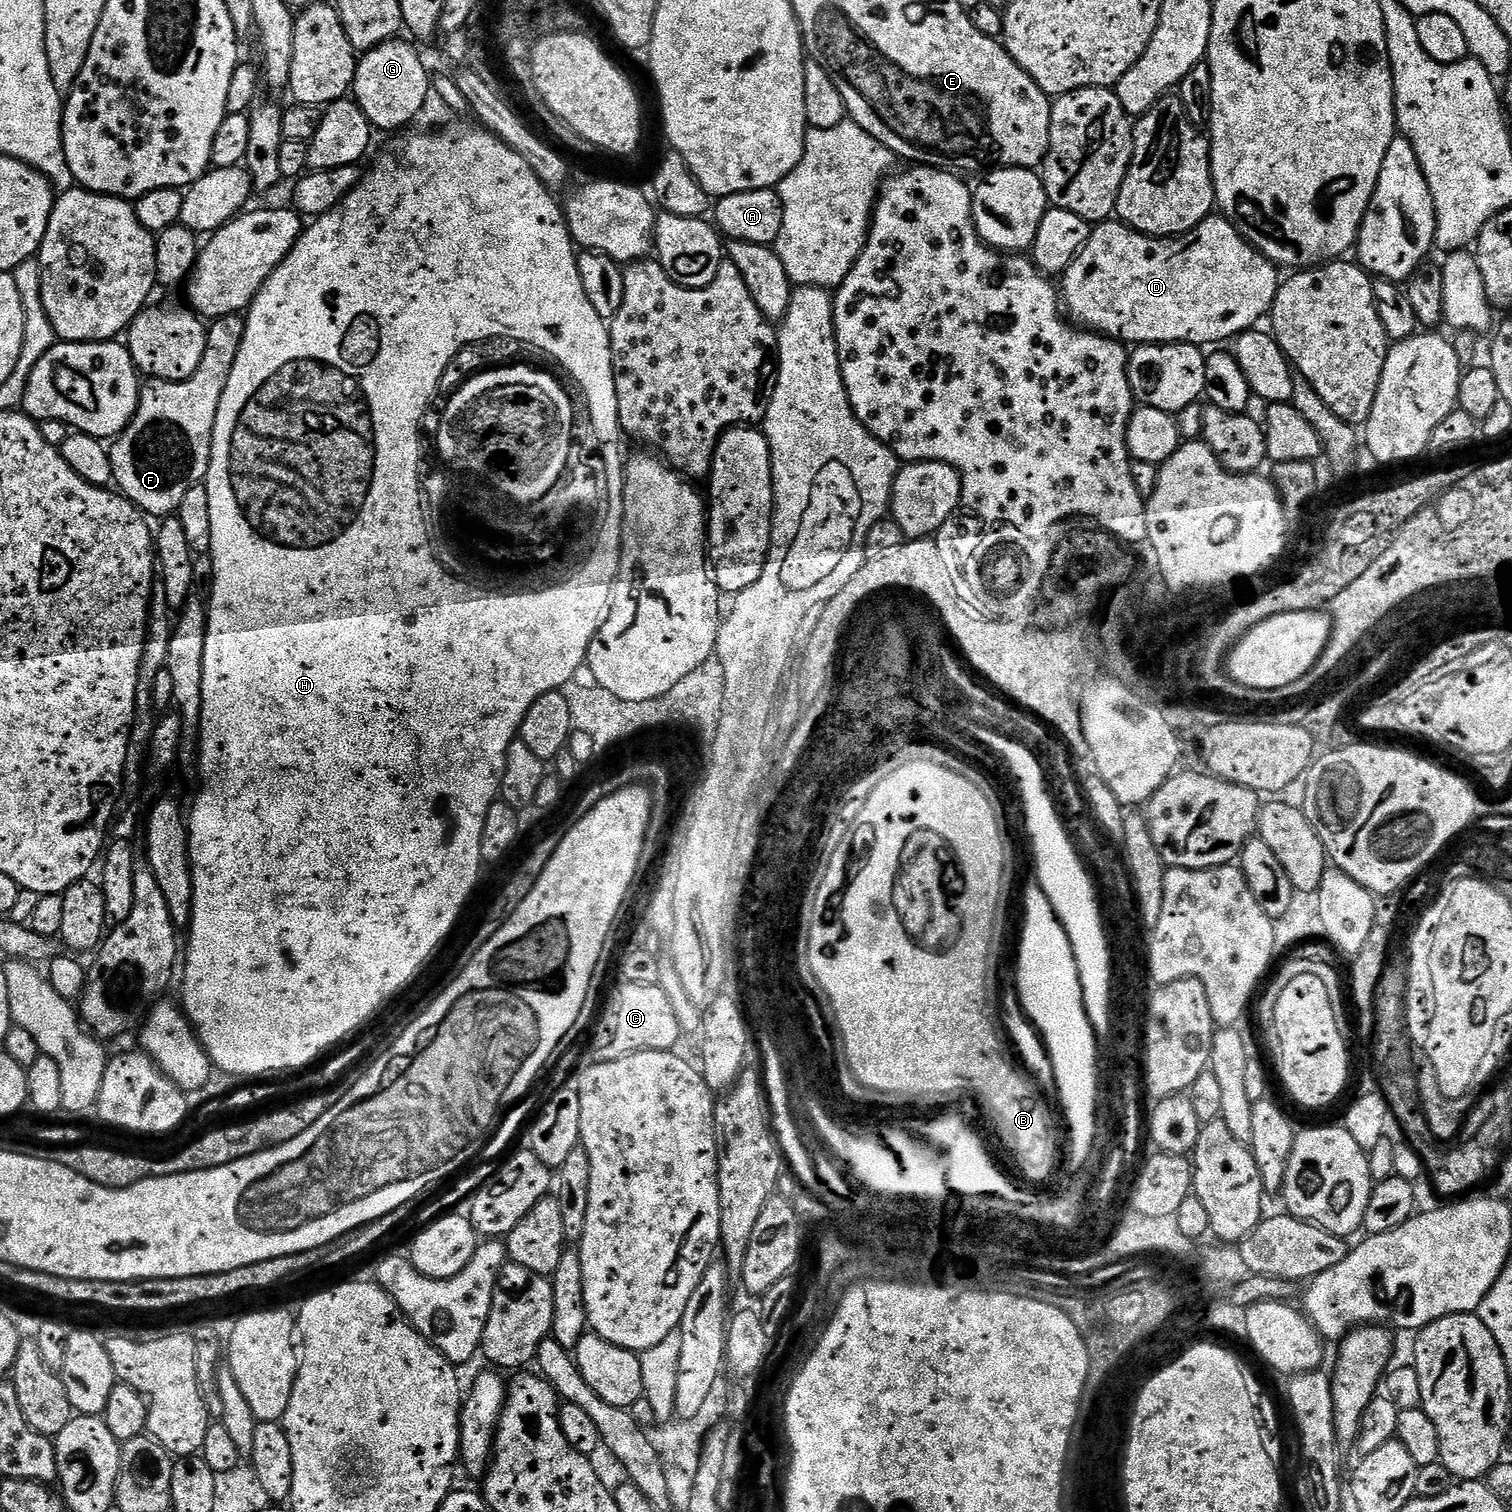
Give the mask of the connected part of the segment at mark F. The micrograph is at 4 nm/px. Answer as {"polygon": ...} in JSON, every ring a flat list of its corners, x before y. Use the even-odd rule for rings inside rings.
{"polygon":[[243,315,221,316,208,328,206,354,195,374,189,380,145,379,140,389,140,401,134,418,126,426,124,433,111,441,112,479,115,487,119,495,136,505,149,517,163,518,176,514,186,494,194,487,205,483,210,466,210,450,214,422,218,414,218,402,222,402,226,382,230,382,230,370,234,370,234,362,238,358,243,337]]}

